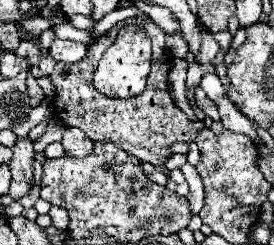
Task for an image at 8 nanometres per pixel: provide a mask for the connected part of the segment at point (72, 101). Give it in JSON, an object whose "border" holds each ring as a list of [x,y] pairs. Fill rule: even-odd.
{"border":[[[152,20],[142,21],[147,35],[152,35],[152,70],[146,80],[146,90],[140,96],[132,96],[130,100],[110,98],[96,92],[92,84],[94,64],[64,64],[56,62],[54,72],[50,74],[56,98],[54,98],[54,116],[66,126],[78,126],[90,140],[94,142],[114,142],[128,154],[136,156],[142,162],[150,162],[154,166],[164,166],[172,156],[170,146],[174,142],[194,142],[196,136],[204,130],[204,122],[192,122],[172,100],[168,88],[168,70],[170,56],[166,54],[165,32]]]}

